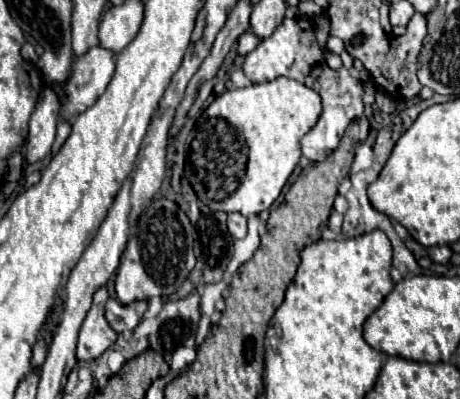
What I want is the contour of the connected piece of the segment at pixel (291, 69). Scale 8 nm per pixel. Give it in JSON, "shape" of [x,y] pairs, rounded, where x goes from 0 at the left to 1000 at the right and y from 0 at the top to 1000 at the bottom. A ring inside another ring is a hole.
{"shape":[[[646,40],[633,50],[620,45],[585,95],[572,95],[563,105],[563,115],[546,135],[533,140],[528,180],[546,206],[585,206],[607,190],[624,190],[646,206],[659,206],[667,195],[667,185],[676,180],[676,170],[685,160],[693,160],[698,150],[702,150],[702,140],[698,140],[698,120],[689,110],[689,100],[685,100],[680,55],[663,40]]]}

